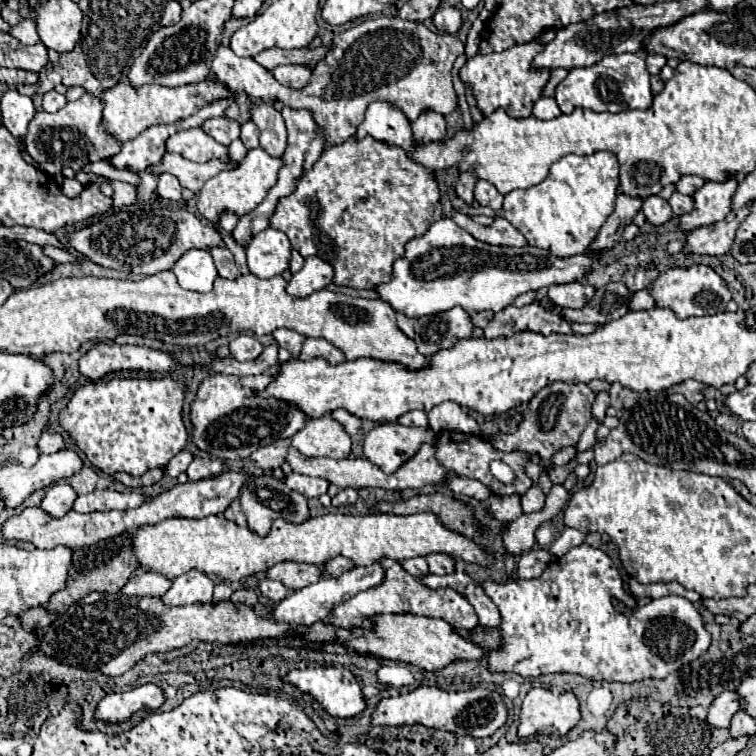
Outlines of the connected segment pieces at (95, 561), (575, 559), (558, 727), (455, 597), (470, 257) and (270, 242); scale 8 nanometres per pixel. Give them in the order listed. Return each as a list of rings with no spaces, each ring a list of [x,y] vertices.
[[[125,534],[79,548],[73,552],[73,564],[71,564],[65,588],[55,592],[45,604],[45,608],[51,614],[57,614],[57,612],[63,612],[69,604],[85,598],[91,592],[107,592],[107,594],[119,592],[135,570],[137,570],[137,564],[133,564],[133,550],[129,548],[129,538]]]
[[[587,544],[575,546],[565,556],[553,560],[535,580],[509,580],[503,584],[485,580],[479,582],[479,586],[503,616],[503,648],[489,652],[489,672],[513,672],[525,678],[569,672],[599,682],[637,682],[643,678],[665,678],[669,672],[679,670],[679,666],[707,652],[711,644],[701,614],[687,598],[669,594],[639,606],[635,598],[625,592],[611,558],[603,550]]]
[[[531,688],[523,700],[521,714],[519,714],[519,738],[529,738],[529,736],[553,736],[553,730],[559,736],[565,736],[575,724],[579,722],[579,702],[573,692],[565,692],[561,696],[551,694],[545,688]]]
[[[379,558],[379,564],[383,566],[383,576],[385,576],[383,582],[379,586],[357,592],[355,596],[347,598],[345,602],[335,604],[333,610],[329,612],[329,616],[323,622],[331,624],[335,628],[373,630],[373,620],[371,618],[377,616],[377,614],[419,614],[419,616],[441,618],[457,630],[473,630],[479,624],[473,606],[457,590],[453,590],[449,586],[447,588],[435,588],[435,590],[425,588],[409,572],[405,572],[403,566],[393,558]]]
[[[441,218],[433,222],[423,236],[405,244],[405,256],[393,262],[391,280],[375,286],[375,292],[379,294],[379,300],[409,318],[439,314],[453,306],[461,306],[467,314],[483,310],[499,312],[513,304],[513,300],[523,292],[583,280],[587,266],[595,258],[597,256],[589,256],[589,252],[571,258],[557,258],[535,246],[491,246],[475,240],[451,218]]]
[[[267,228],[255,234],[251,244],[247,246],[249,270],[259,278],[283,274],[289,268],[289,260],[291,260],[291,242],[283,232],[275,228]]]

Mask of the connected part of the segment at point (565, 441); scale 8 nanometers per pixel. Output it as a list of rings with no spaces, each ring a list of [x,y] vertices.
[[[553,382],[551,386],[539,390],[531,398],[527,412],[523,414],[523,422],[519,424],[519,430],[515,434],[485,436],[485,440],[501,452],[511,452],[511,450],[535,452],[535,454],[541,456],[541,466],[547,466],[551,462],[551,456],[557,450],[577,444],[585,426],[593,418],[593,414],[591,414],[593,400],[595,400],[595,394],[587,384],[581,384],[581,382],[579,384]]]

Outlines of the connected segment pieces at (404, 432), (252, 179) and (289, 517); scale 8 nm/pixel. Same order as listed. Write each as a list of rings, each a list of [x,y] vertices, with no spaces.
[[[395,422],[375,426],[363,442],[363,454],[385,474],[397,472],[407,460],[411,460],[421,444],[437,444],[437,432],[417,426],[401,426]]]
[[[263,148],[249,150],[249,154],[245,156],[245,160],[239,162],[239,166],[235,170],[219,172],[213,180],[209,180],[201,188],[199,198],[197,198],[197,210],[199,210],[201,218],[205,218],[211,224],[217,224],[219,216],[223,212],[233,212],[237,216],[249,214],[267,196],[269,188],[277,182],[277,172],[279,172],[281,164],[283,164],[281,158],[269,156]]]
[[[259,476],[255,478],[253,482],[249,482],[243,492],[241,492],[241,506],[243,506],[243,512],[247,516],[247,524],[249,528],[259,534],[259,536],[265,536],[271,528],[271,522],[277,520],[277,518],[283,518],[291,524],[303,524],[307,518],[309,518],[309,508],[307,508],[307,498],[293,492],[291,488],[285,486],[285,482],[273,478],[273,476]]]

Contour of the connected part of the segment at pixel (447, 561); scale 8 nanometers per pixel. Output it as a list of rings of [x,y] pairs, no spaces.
[[[429,554],[427,562],[429,562],[429,572],[433,574],[451,574],[455,570],[455,560],[445,554]]]

